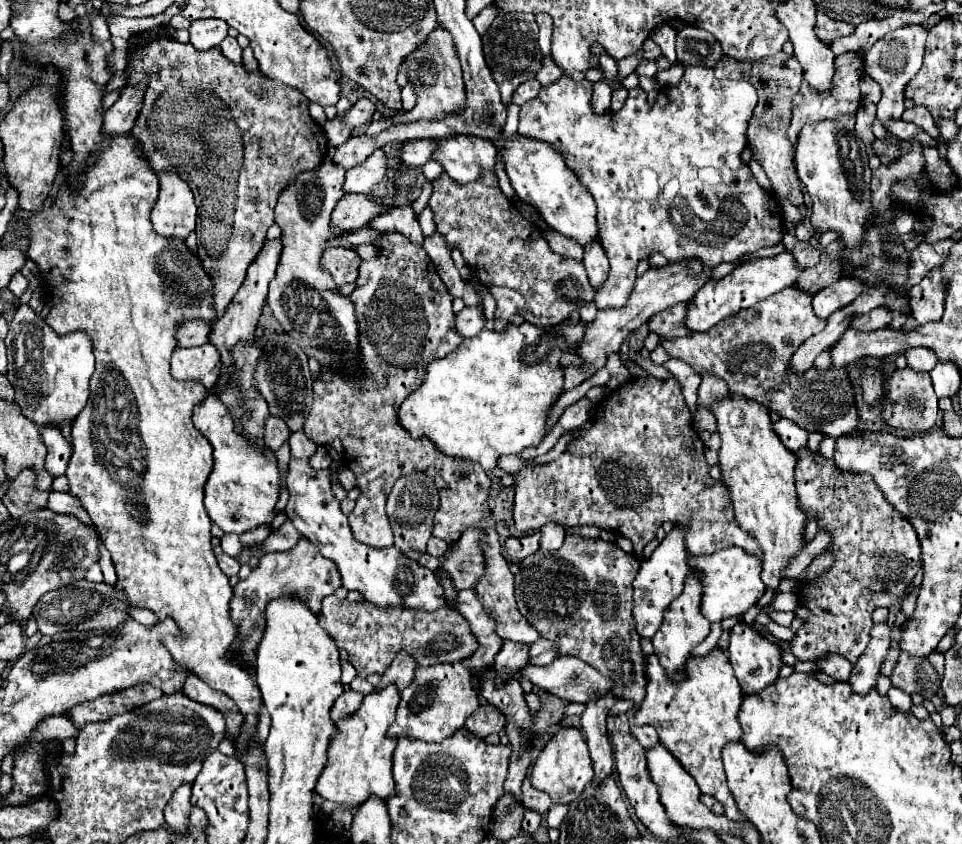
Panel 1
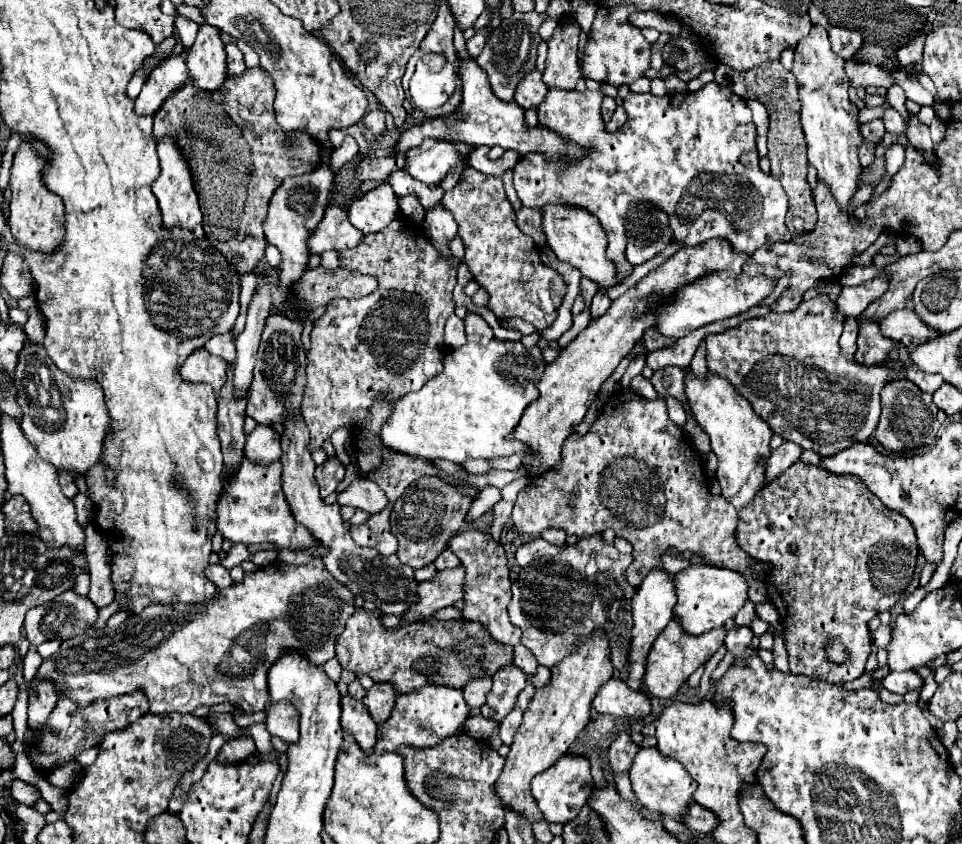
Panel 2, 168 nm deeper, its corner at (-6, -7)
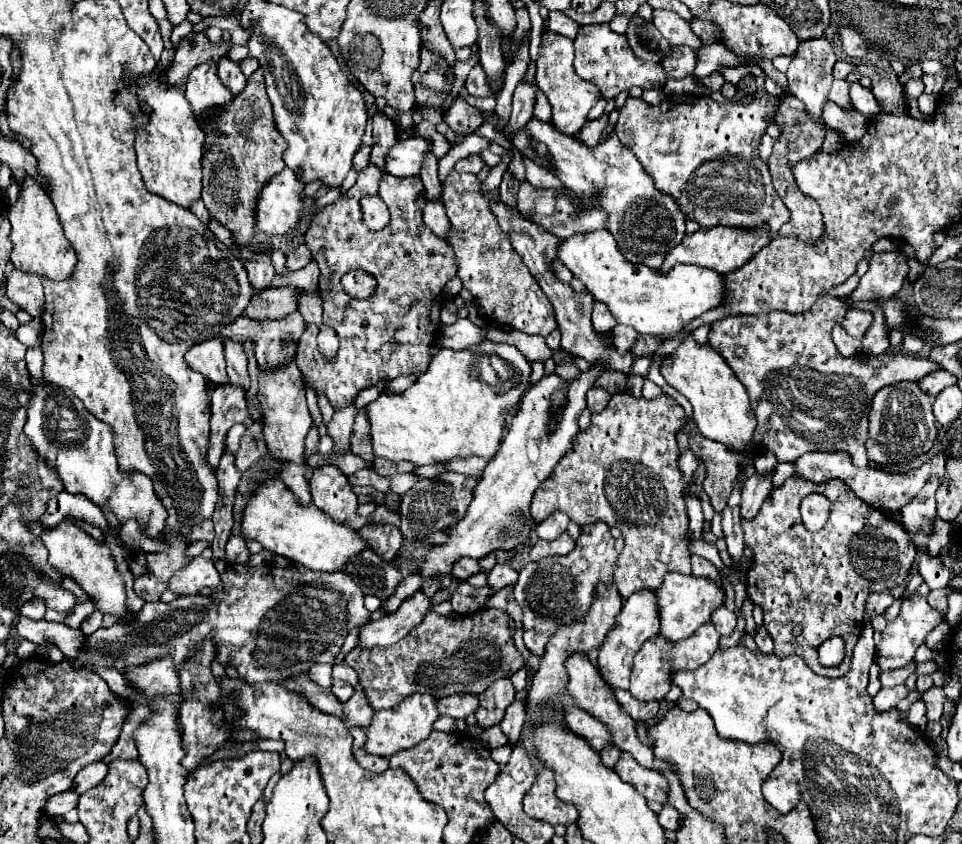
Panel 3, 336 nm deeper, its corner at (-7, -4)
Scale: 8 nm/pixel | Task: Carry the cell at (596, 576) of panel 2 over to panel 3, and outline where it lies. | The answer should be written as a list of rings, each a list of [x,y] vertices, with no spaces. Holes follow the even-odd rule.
[[[603,521],[585,525],[581,527],[581,535],[571,553],[563,557],[545,557],[539,561],[531,561],[519,571],[519,581],[513,589],[513,597],[521,605],[525,615],[523,617],[525,647],[535,657],[543,657],[545,645],[559,625],[567,621],[573,623],[585,617],[585,613],[593,603],[597,583],[613,581],[613,569],[619,557],[619,553],[613,549],[613,543],[615,539]]]

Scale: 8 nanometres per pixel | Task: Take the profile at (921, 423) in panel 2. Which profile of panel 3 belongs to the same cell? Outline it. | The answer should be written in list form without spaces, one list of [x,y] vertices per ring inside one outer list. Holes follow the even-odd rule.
[[[897,383],[883,387],[879,393],[875,393],[871,401],[871,413],[869,413],[869,435],[867,435],[867,457],[875,467],[891,467],[891,465],[901,465],[917,459],[919,455],[925,455],[935,441],[937,429],[935,429],[935,417],[933,417],[933,401],[935,397],[923,393],[917,383]]]

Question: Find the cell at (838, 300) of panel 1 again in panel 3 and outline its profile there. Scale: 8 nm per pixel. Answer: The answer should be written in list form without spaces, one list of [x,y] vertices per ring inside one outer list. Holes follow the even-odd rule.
[[[901,251],[873,253],[869,271],[861,277],[857,289],[851,293],[853,301],[869,301],[879,297],[893,297],[899,293],[909,273],[907,259]]]

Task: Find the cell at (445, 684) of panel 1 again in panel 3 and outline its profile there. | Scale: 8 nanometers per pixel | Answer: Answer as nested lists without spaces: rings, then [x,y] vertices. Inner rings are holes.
[[[413,693],[411,697],[405,697],[399,705],[379,711],[375,713],[375,719],[371,721],[371,725],[367,727],[367,741],[363,745],[363,749],[371,755],[379,755],[379,757],[391,757],[397,751],[403,749],[411,749],[413,745],[417,745],[419,741],[427,739],[427,735],[433,729],[433,723],[437,719],[437,709],[435,709],[437,699],[433,695],[421,695],[421,693]]]

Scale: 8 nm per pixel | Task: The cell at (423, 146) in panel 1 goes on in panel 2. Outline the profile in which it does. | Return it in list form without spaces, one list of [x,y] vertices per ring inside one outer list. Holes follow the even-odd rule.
[[[396,154],[386,158],[368,158],[358,166],[356,174],[360,176],[360,180],[386,182],[394,170],[404,170],[404,164],[406,164],[406,154]]]

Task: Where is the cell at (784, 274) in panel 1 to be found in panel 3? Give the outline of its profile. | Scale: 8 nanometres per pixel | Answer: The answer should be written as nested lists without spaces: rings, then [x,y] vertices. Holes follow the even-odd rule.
[[[605,229],[575,233],[561,241],[557,257],[567,265],[573,277],[581,279],[595,301],[611,309],[617,323],[631,325],[645,335],[679,333],[691,319],[715,309],[725,299],[723,277],[717,271],[697,265],[675,265],[667,273],[659,273],[643,263],[631,263],[621,255],[615,237]]]

